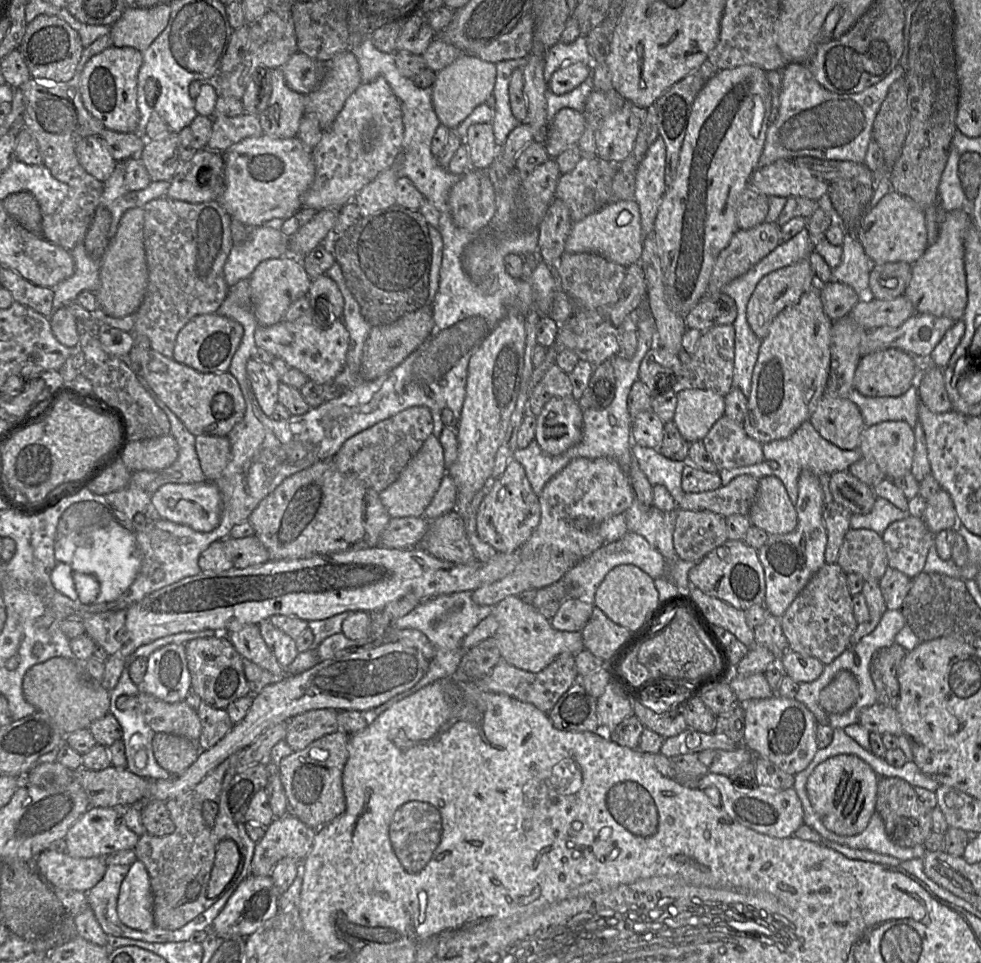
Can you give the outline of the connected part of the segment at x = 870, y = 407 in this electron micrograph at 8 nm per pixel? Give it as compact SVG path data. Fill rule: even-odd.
M915 386L900 396L885 398L866 397L853 390L848 400L860 410L866 428L887 421L903 421L912 429L916 426L919 395Z

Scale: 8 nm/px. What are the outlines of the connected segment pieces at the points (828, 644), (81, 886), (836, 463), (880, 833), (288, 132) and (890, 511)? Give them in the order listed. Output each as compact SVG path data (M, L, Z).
M824 563L812 575L780 618L788 650L814 657L826 665L849 647L850 637L858 624L852 610L852 596L849 593L846 575L836 563Z
M44 850L32 861L36 863L36 871L50 885L60 889L76 890L83 893L94 887L105 875L108 865L104 857L75 858L66 852L57 853Z
M809 421L802 423L788 438L762 444L762 451L764 458L759 464L718 471L722 485L727 485L732 479L743 474L751 475L756 479L775 476L783 483L794 505L798 497L798 478L802 470L809 470L817 476L847 472L849 467L862 457L857 449L843 450L824 439Z
M876 811L861 833L853 836L838 836L836 843L853 849L889 855L900 861L922 858L926 853L926 849L921 845L907 848L892 843L885 832L884 822Z
M282 69L272 71L271 84L268 105L258 116L263 135L274 138L297 137L306 110L306 96L288 87Z
M876 498L871 511L867 514L851 514L850 528L868 529L882 537L886 528L893 522L909 517L907 511L901 511L883 498Z

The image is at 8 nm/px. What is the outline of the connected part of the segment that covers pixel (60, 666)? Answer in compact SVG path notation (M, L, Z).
M53 657L31 666L23 677L22 690L24 698L35 706L37 711L47 713L65 735L76 730L88 729L95 720L106 716L110 710L110 691L89 678L83 666L77 666L71 659L65 657Z

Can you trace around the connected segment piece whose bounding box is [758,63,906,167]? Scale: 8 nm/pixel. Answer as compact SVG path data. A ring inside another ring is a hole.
M788 64L781 71L778 115L768 128L758 167L799 157L864 164L880 106L890 86L905 75L903 67L897 65L885 79L861 93L839 95L823 88L806 65Z

